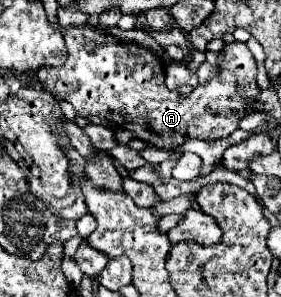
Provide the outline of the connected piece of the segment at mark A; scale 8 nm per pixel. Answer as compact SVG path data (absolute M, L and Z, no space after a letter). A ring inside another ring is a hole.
M69 27L65 29L65 45L67 61L61 67L43 65L37 69L37 77L45 85L45 91L69 101L81 117L101 117L115 127L131 125L136 135L140 135L142 127L151 125L151 145L161 151L171 151L169 161L153 165L161 183L171 179L171 169L179 159L179 147L187 139L213 141L229 137L235 129L239 129L239 121L251 111L245 103L255 101L261 93L255 81L257 61L247 45L239 41L227 43L219 51L219 75L203 87L197 85L187 95L169 91L161 59L133 41L101 35L93 27Z

